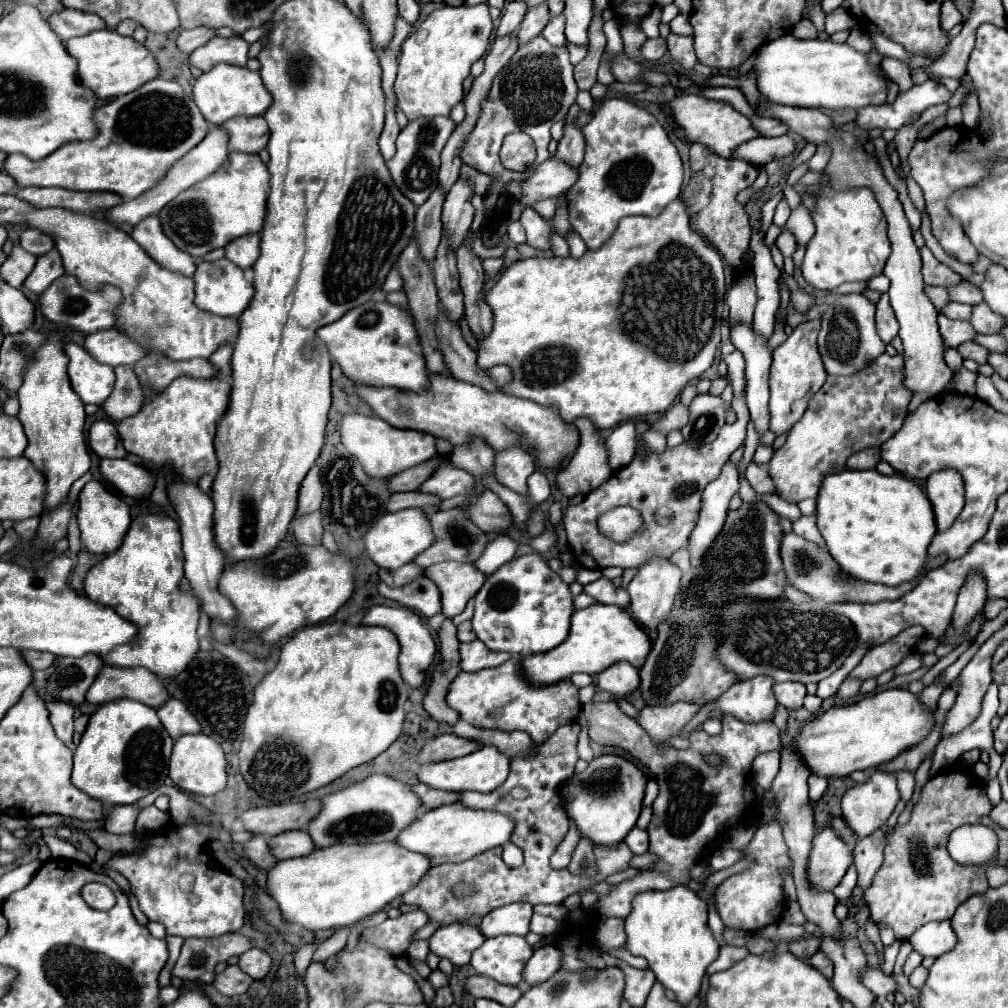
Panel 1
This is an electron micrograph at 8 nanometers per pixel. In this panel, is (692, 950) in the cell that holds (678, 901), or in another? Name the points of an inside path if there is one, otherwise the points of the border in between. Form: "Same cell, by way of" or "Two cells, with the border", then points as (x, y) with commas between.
Same cell, by way of (687, 925)

